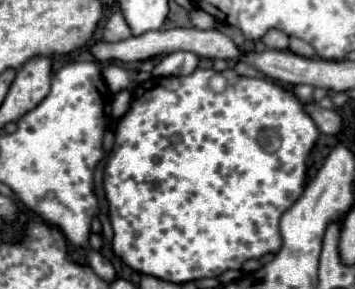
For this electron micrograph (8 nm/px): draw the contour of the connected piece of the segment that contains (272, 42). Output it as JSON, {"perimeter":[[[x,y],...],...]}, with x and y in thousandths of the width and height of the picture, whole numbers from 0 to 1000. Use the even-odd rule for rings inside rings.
{"perimeter":[[[763,100],[758,114],[746,114],[746,128],[735,135],[758,170],[808,170],[814,156],[814,128],[780,100]]]}

